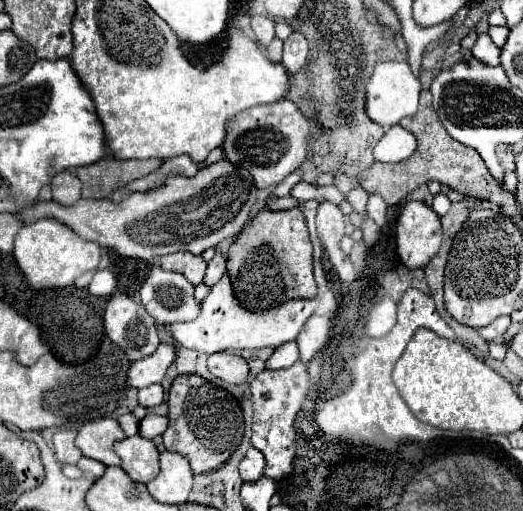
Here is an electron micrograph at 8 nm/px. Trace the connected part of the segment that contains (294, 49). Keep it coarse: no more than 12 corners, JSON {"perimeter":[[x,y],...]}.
{"perimeter":[[291,33],[283,65],[295,75],[307,65],[307,39]]}

